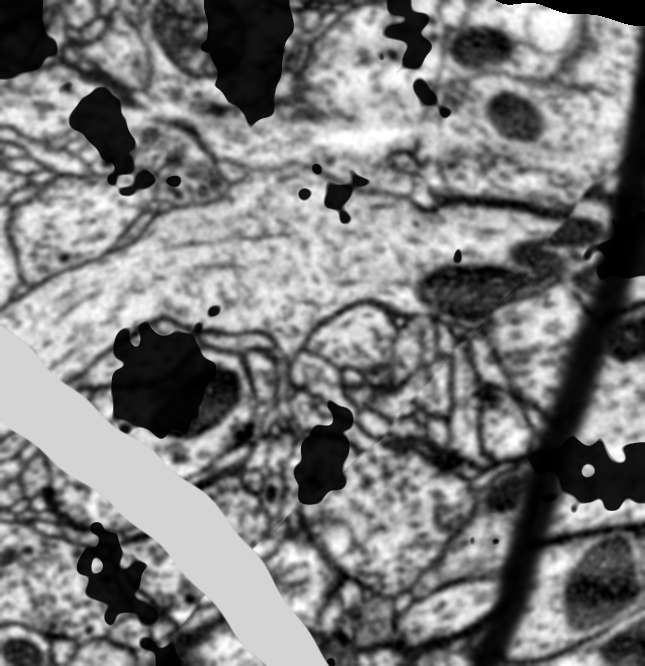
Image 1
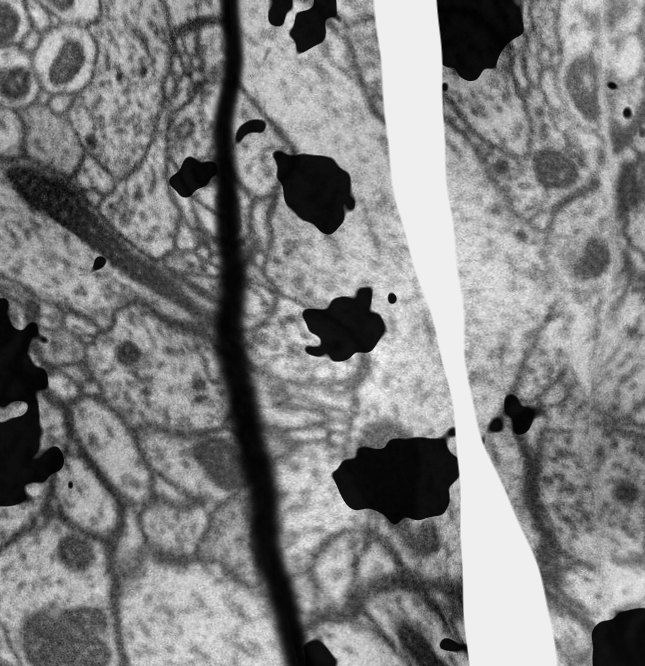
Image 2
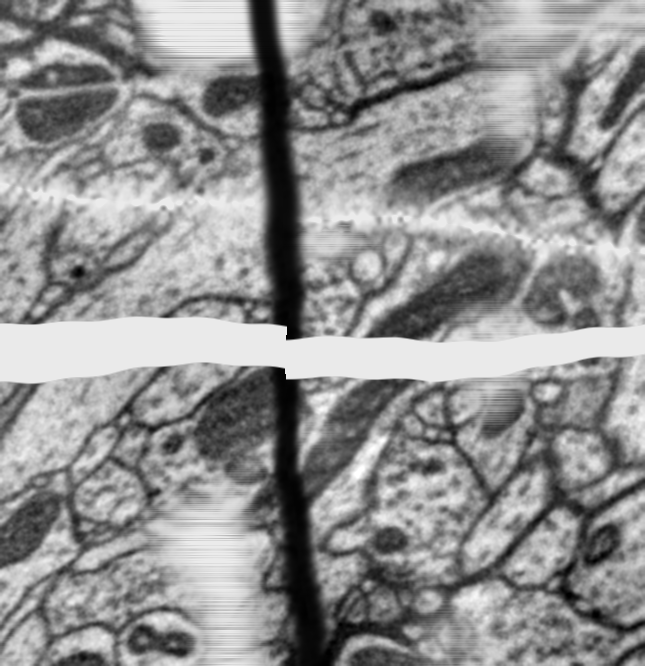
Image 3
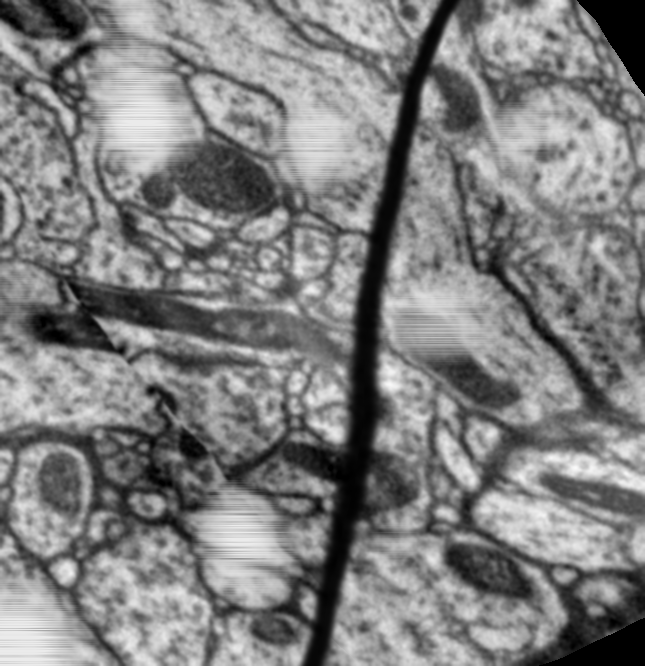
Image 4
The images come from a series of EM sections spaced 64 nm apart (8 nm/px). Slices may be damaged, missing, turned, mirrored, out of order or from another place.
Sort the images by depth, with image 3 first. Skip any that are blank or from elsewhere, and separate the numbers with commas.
3, 4, 2, 1

